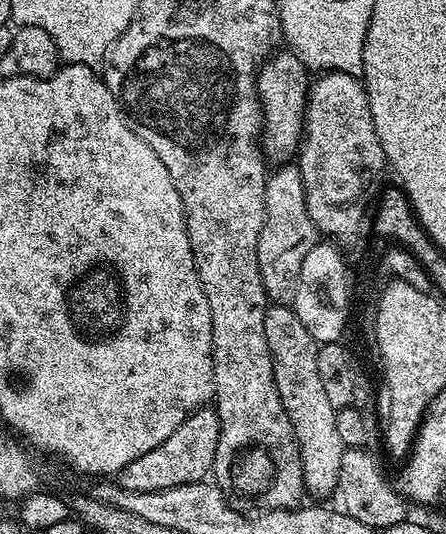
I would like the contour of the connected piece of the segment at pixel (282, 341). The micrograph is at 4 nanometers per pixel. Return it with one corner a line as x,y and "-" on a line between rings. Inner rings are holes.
269,304
264,326
274,367
274,383
298,443
307,496
312,499
333,496
338,483
338,467
342,467
342,455
346,447
338,436
337,409
330,407
330,399
318,375
318,343
310,331
306,331
302,319
298,319
291,305

